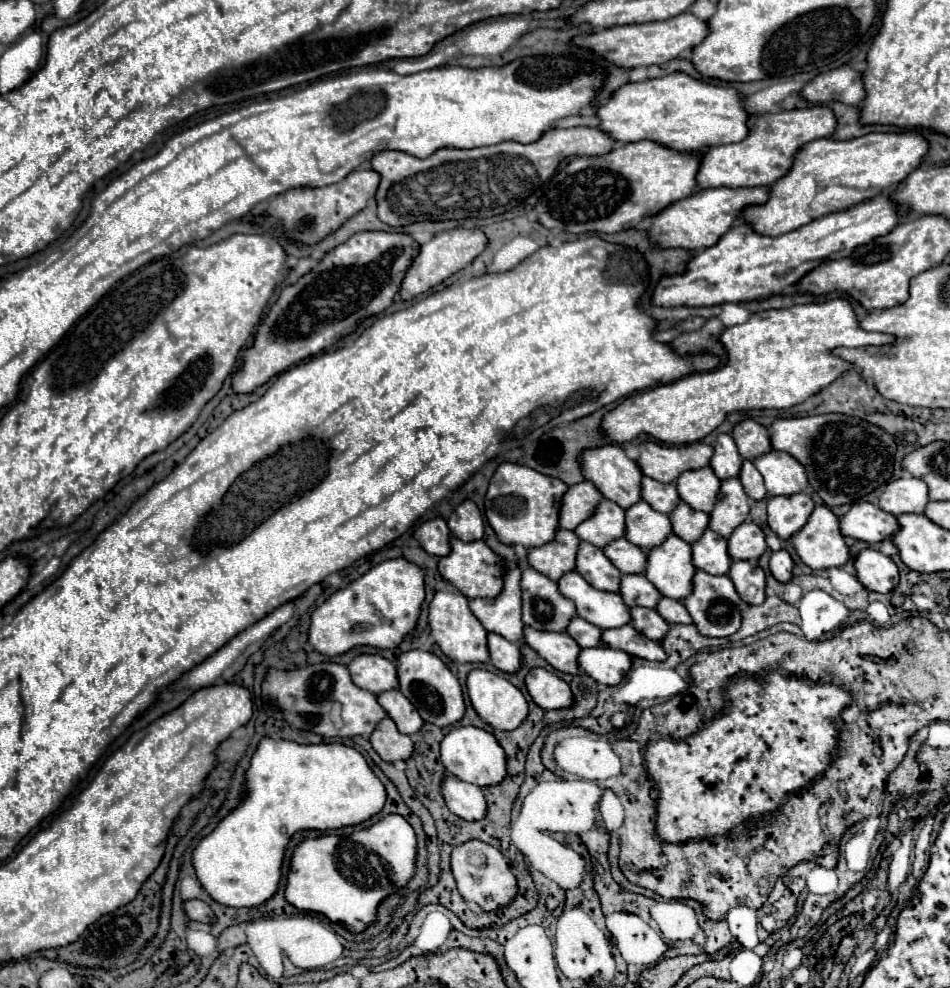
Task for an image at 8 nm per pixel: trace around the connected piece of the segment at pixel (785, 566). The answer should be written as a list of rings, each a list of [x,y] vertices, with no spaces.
[[[778,550],[772,554],[770,558],[770,570],[774,574],[774,578],[778,582],[790,582],[792,580],[792,570],[794,570],[794,562],[790,558],[790,554],[786,550]]]

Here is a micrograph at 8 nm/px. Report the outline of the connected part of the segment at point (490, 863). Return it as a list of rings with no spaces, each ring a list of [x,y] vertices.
[[[478,840],[464,842],[462,846],[456,846],[452,850],[452,872],[454,872],[458,892],[462,894],[462,898],[466,902],[478,904],[484,912],[494,912],[498,908],[508,906],[518,892],[516,876],[512,874],[502,852],[494,846],[478,842]]]

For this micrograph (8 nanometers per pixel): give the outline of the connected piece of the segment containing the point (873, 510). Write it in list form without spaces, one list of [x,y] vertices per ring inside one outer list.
[[[858,502],[840,520],[840,530],[844,536],[874,544],[892,538],[900,530],[900,524],[896,516],[884,512],[880,506],[870,502]]]

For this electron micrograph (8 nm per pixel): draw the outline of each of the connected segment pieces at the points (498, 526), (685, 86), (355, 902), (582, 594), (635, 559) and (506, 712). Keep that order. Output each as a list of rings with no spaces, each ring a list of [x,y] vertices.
[[[500,464],[486,494],[488,524],[496,530],[496,536],[502,544],[522,544],[524,548],[544,546],[556,538],[562,496],[566,490],[568,486],[558,478],[538,474],[536,470],[520,464]]]
[[[674,72],[662,78],[650,78],[644,82],[628,82],[620,86],[604,106],[598,106],[594,116],[598,118],[598,130],[610,134],[610,138],[618,144],[650,140],[676,152],[696,152],[708,146],[740,142],[748,134],[748,128],[746,128],[748,112],[742,108],[742,96],[734,88],[704,84],[682,72]]]
[[[398,814],[384,816],[380,822],[372,824],[370,828],[362,828],[348,838],[340,838],[340,836],[308,838],[302,844],[298,844],[292,854],[290,874],[288,874],[288,882],[286,882],[286,900],[292,906],[296,906],[298,910],[318,912],[318,914],[326,916],[330,922],[342,924],[348,932],[360,934],[370,924],[376,922],[378,906],[394,892],[406,888],[408,882],[414,878],[416,852],[418,852],[416,832]]]
[[[570,572],[558,580],[560,592],[576,604],[578,616],[588,620],[590,624],[606,630],[620,628],[630,624],[630,608],[622,600],[620,594],[596,590],[592,584],[584,580],[582,574]]]
[[[618,538],[604,548],[604,554],[622,574],[644,574],[648,564],[648,554],[628,542],[626,538]]]
[[[472,670],[466,688],[474,710],[492,728],[516,730],[528,716],[524,694],[502,676],[488,670]]]

